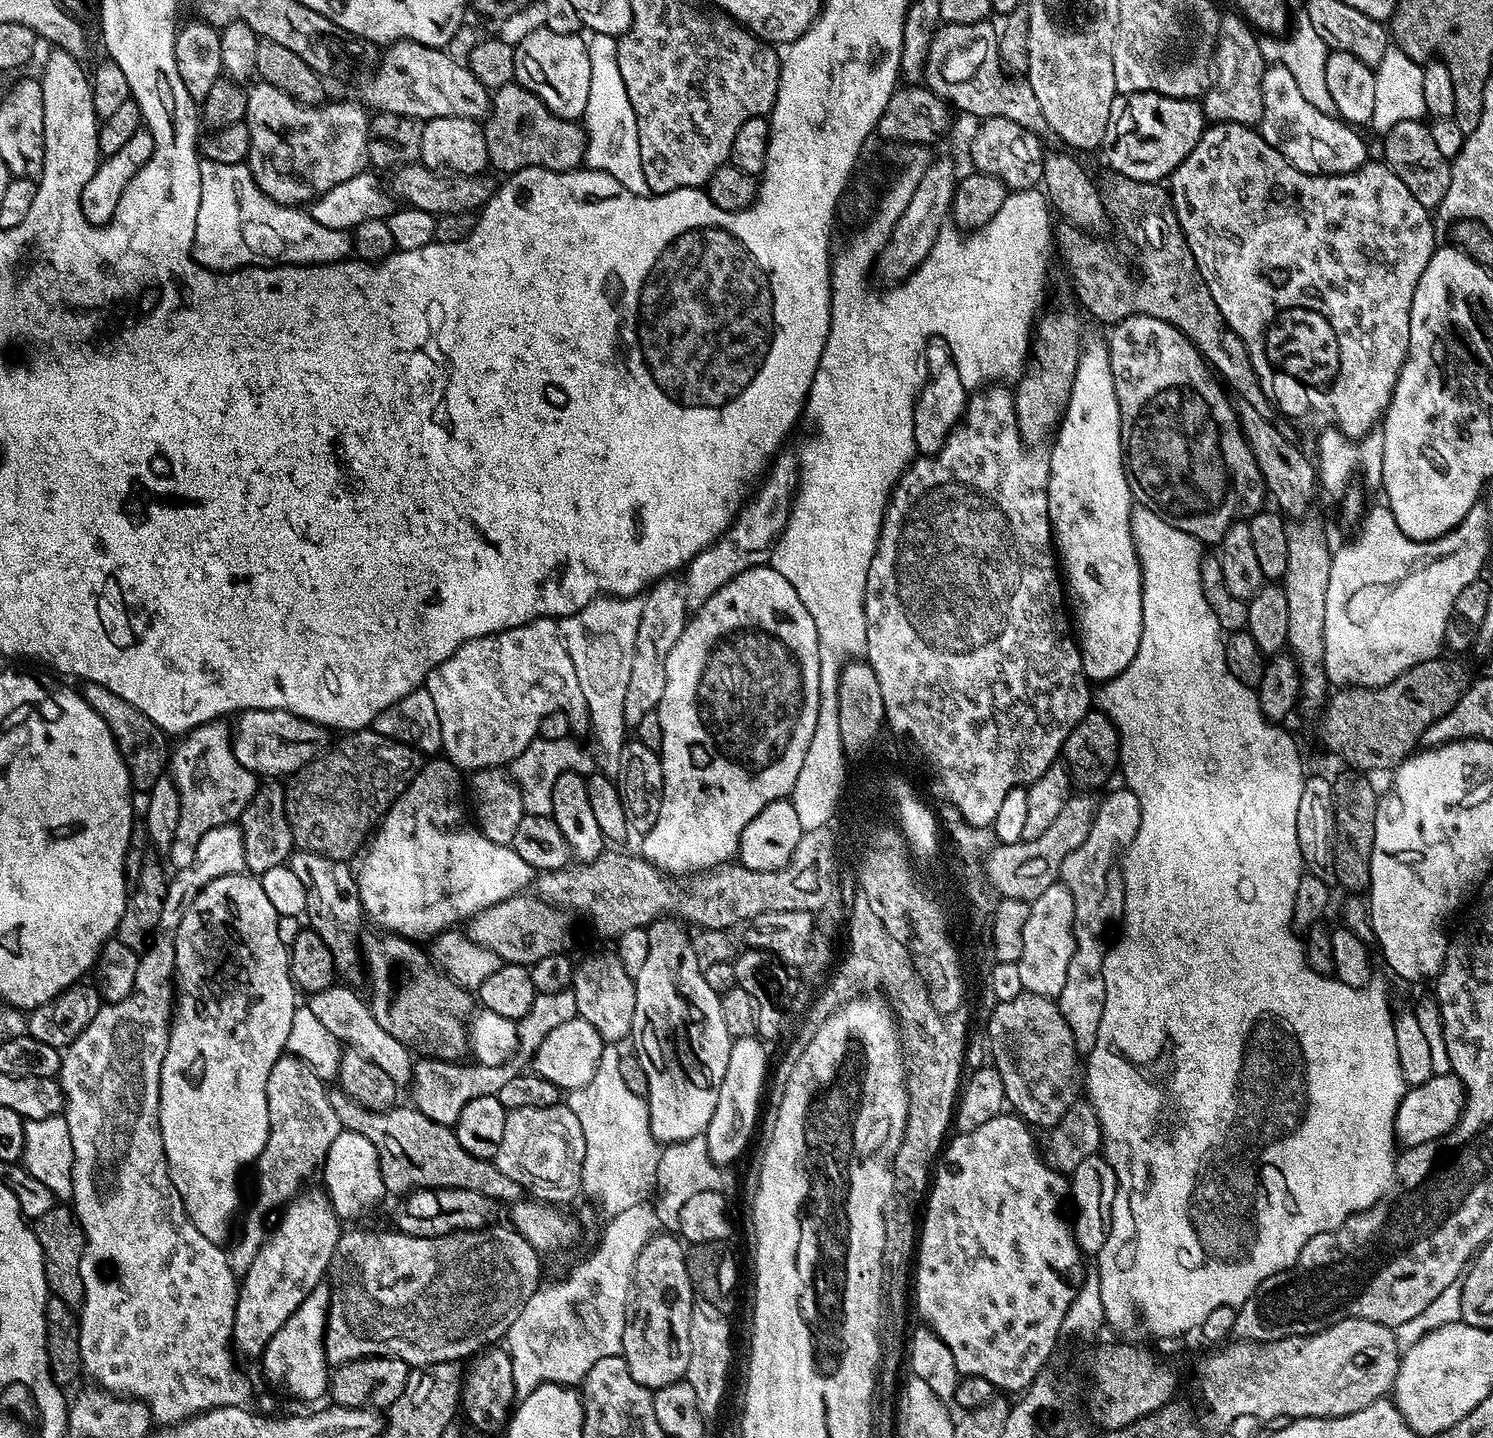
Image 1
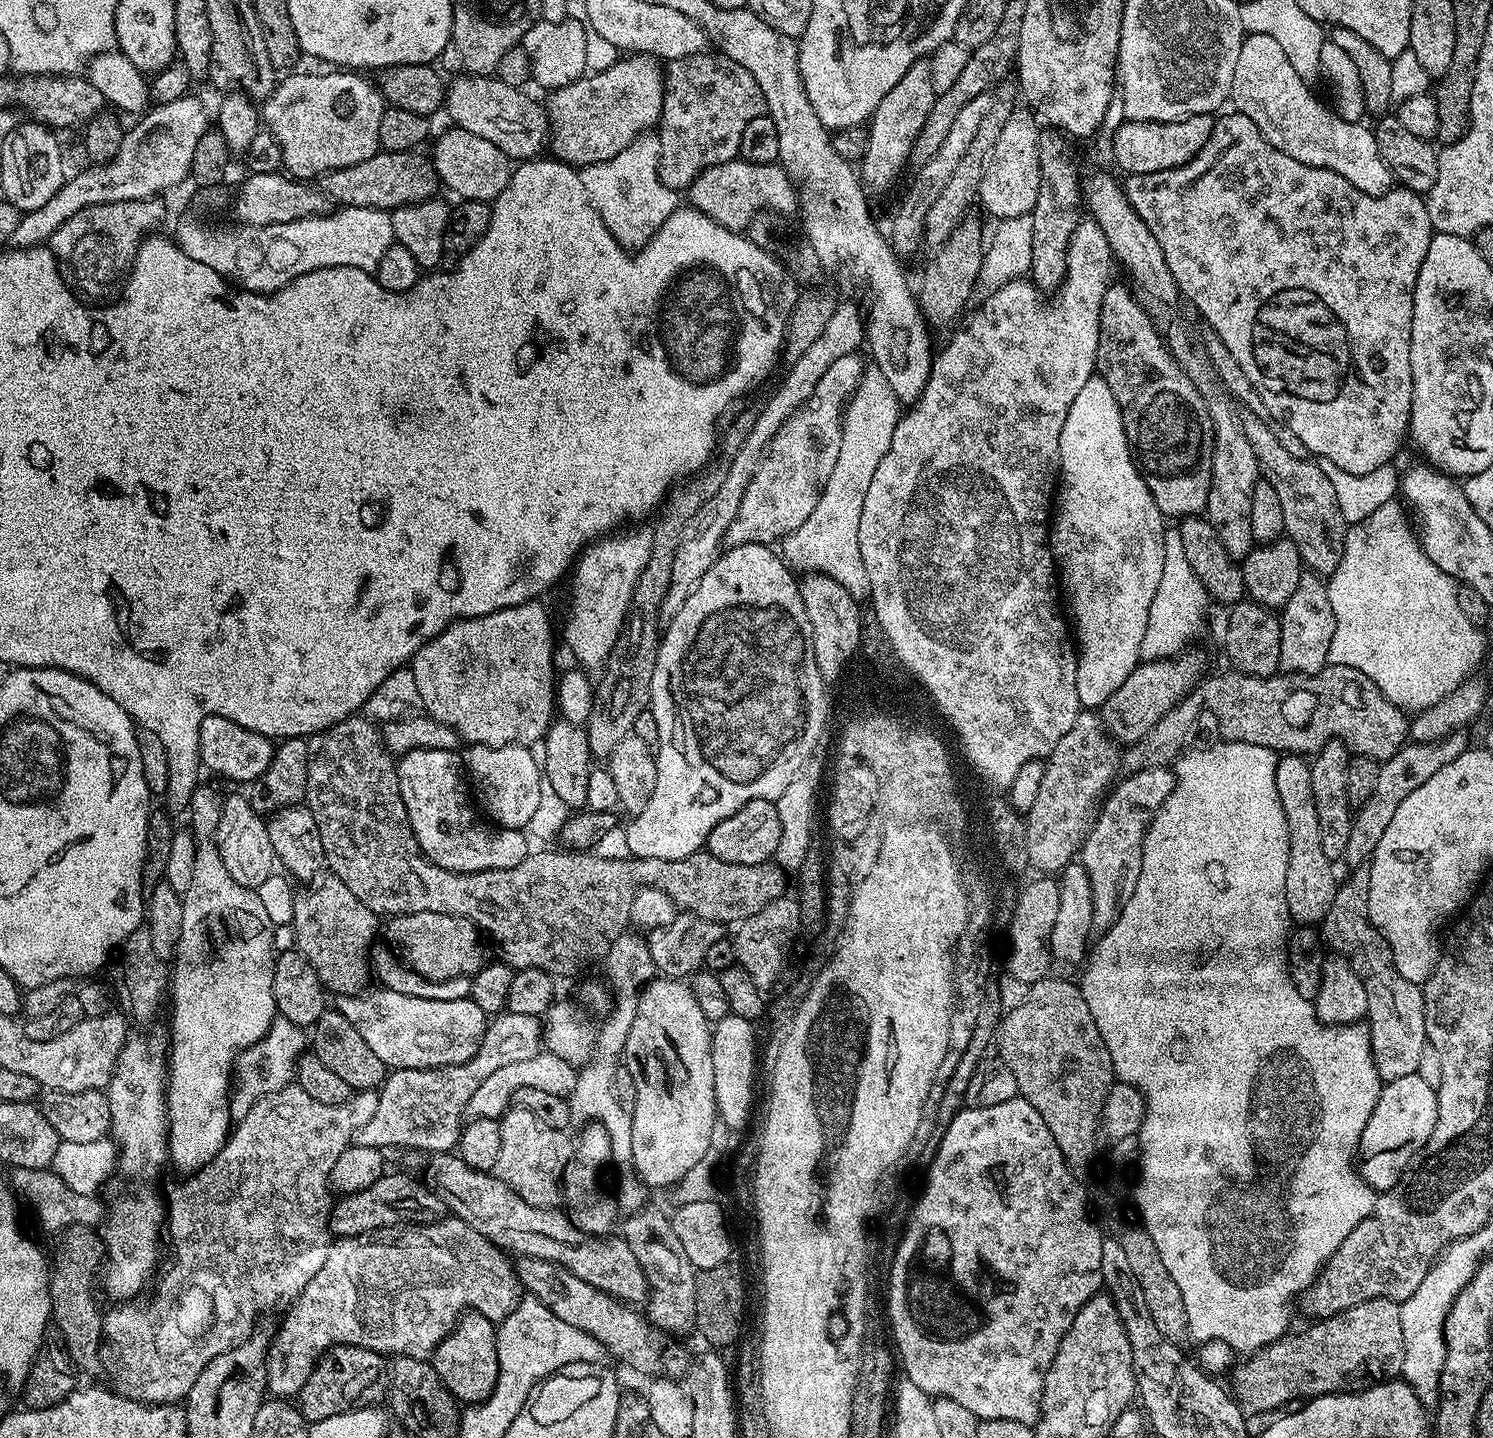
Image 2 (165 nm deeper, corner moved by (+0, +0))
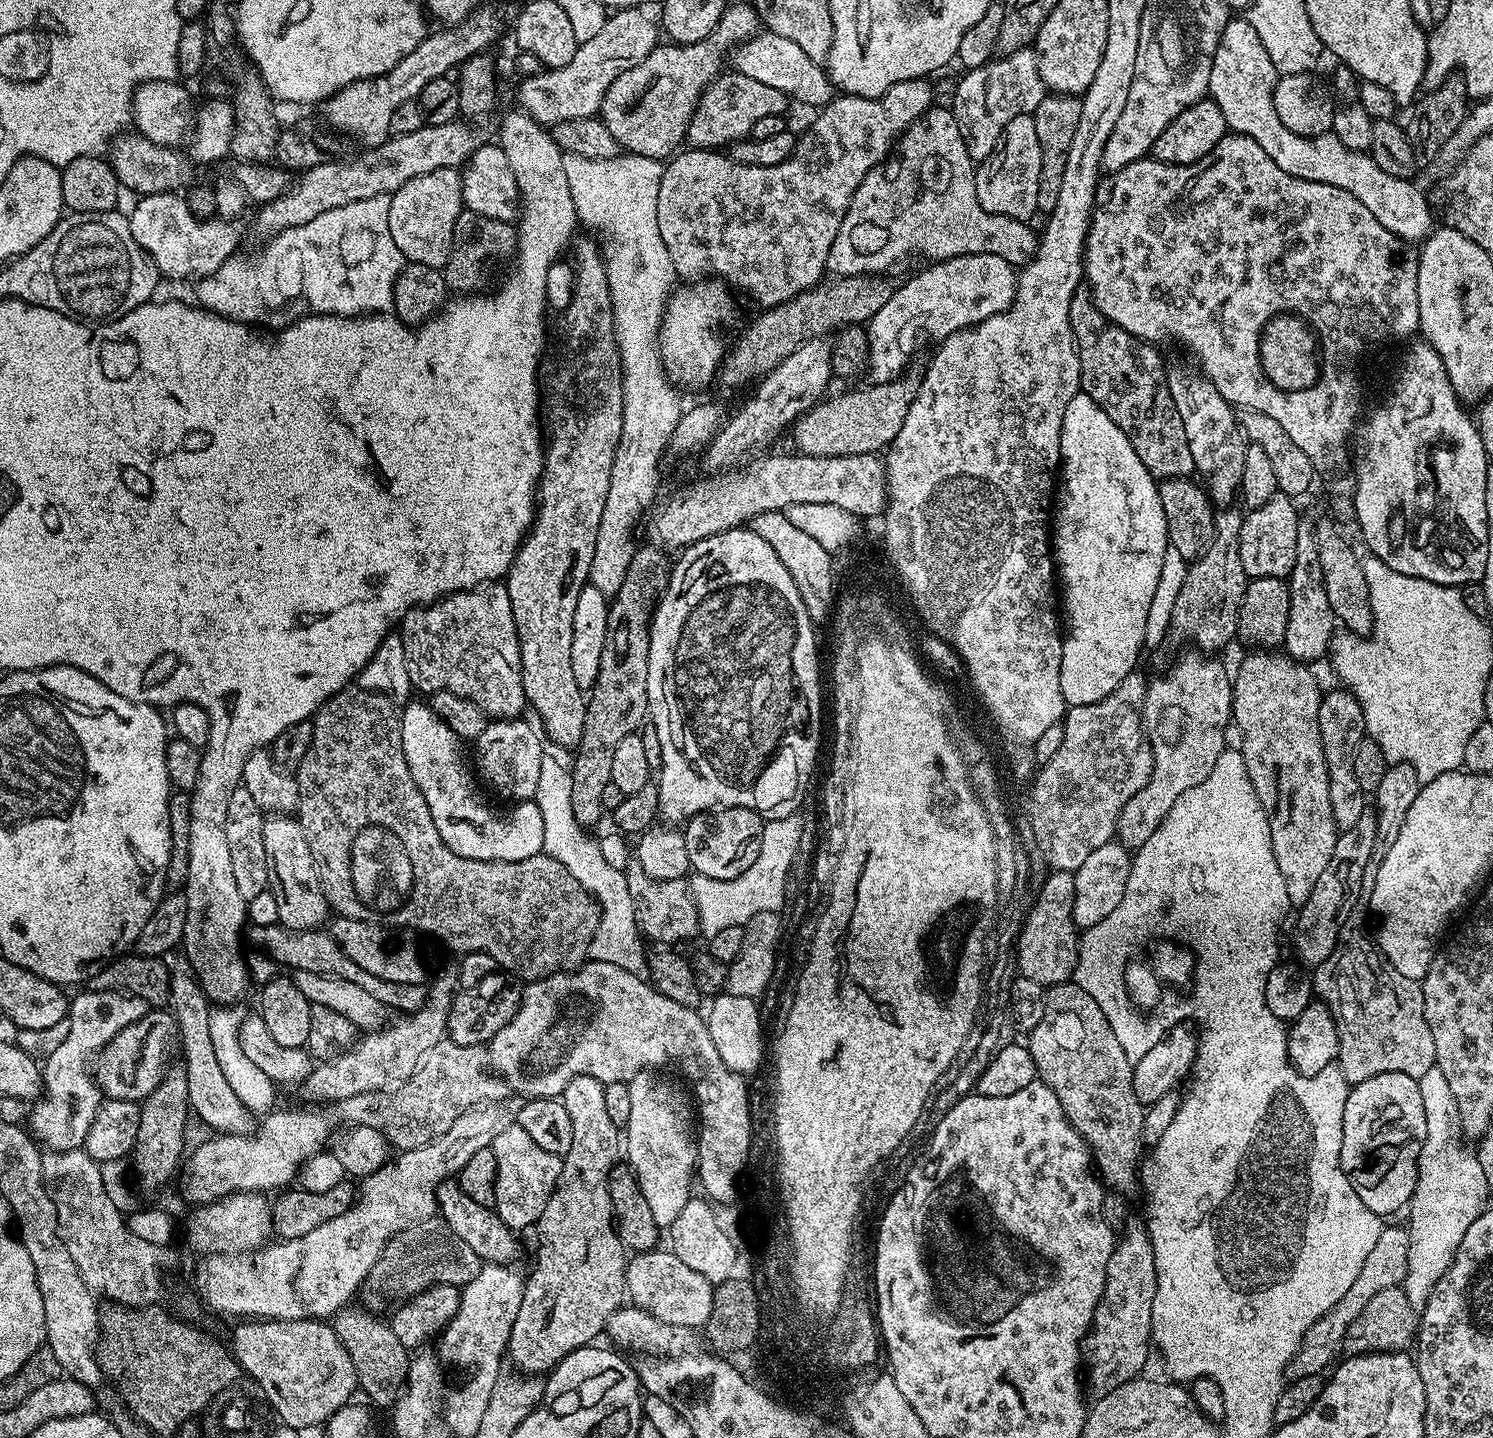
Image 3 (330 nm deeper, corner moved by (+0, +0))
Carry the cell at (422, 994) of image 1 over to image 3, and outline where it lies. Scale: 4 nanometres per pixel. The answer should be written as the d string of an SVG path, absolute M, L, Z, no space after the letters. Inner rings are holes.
M292 814L269 815L262 826L262 842L266 842L268 887L278 902L279 923L299 932L319 929L323 925L320 923L329 919L330 905L320 886L314 854L310 854L310 842L306 842L299 819Z

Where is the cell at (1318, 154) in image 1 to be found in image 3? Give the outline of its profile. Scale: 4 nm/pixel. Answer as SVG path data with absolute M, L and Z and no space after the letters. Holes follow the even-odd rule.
M1245 18L1229 19L1226 30L1222 30L1222 38L1218 42L1218 50L1214 54L1214 62L1210 66L1210 86L1208 96L1222 110L1222 118L1226 118L1229 129L1243 136L1254 138L1274 163L1286 174L1294 174L1294 178L1306 178L1310 182L1326 182L1330 186L1338 186L1342 190L1350 190L1390 234L1394 234L1405 242L1423 241L1433 231L1434 213L1429 197L1424 196L1412 185L1411 179L1394 178L1394 174L1386 174L1378 162L1374 162L1368 152L1355 152L1331 134L1323 136L1299 136L1286 126L1282 126L1282 118L1278 118L1278 110L1274 110L1274 90L1278 73L1270 55L1262 46L1262 39Z

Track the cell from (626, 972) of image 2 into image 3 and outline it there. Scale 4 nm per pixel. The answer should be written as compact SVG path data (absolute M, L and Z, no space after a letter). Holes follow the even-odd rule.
M546 754L542 758L542 770L538 774L536 805L542 810L542 838L544 839L543 855L562 862L584 889L600 905L598 930L592 935L592 944L588 948L588 960L610 962L610 966L622 966L637 974L646 968L646 951L640 943L642 937L636 927L634 898L630 898L630 886L626 886L624 870L614 870L606 858L602 858L599 839L589 834L574 816L570 802L572 793L572 770L567 763L563 764L558 757Z

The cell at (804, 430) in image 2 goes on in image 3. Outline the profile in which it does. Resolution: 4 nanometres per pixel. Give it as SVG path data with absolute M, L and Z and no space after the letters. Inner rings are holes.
M966 254L950 260L929 263L917 276L912 276L904 285L893 291L892 297L867 321L868 362L866 376L872 384L885 384L896 379L909 367L912 355L920 344L920 332L924 336L933 336L936 342L945 340L963 328L980 324L994 314L1007 312L1016 297L1017 269L1006 258L998 258L998 254Z

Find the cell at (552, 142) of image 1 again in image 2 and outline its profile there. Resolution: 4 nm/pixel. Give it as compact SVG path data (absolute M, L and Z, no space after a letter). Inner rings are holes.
M628 54L606 70L585 74L566 86L551 89L547 93L548 100L546 99L551 155L564 164L582 169L587 164L606 162L614 158L614 154L622 154L626 146L659 125L664 105L664 74L665 69L657 57Z

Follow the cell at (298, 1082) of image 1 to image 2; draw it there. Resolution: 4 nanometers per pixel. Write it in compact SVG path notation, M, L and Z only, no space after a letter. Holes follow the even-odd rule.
M289 1086L274 1094L266 1094L258 1102L254 1102L254 1106L250 1106L245 1116L235 1121L228 1141L224 1143L222 1150L218 1150L216 1157L204 1168L191 1173L185 1179L188 1180L185 1184L180 1184L173 1190L172 1197L167 1197L166 1200L166 1236L167 1239L168 1236L172 1239L172 1257L163 1261L155 1277L154 1287L151 1289L152 1301L149 1304L124 1302L103 1313L102 1348L106 1353L107 1363L109 1360L110 1363L116 1364L112 1368L111 1387L119 1395L127 1400L137 1400L139 1404L174 1404L183 1401L190 1394L190 1386L198 1382L198 1374L202 1374L202 1370L206 1370L206 1366L210 1366L210 1362L214 1362L218 1354L226 1354L226 1350L236 1347L252 1335L257 1327L256 1315L259 1312L268 1312L271 1308L283 1309L291 1305L301 1290L308 1285L310 1278L314 1278L314 1274L322 1270L328 1247L334 1242L334 1237L328 1230L328 1216L332 1213L334 1203L334 1195L332 1196L331 1190L328 1189L328 1182L330 1186L330 1177L335 1170L335 1163L342 1157L342 1152L353 1143L360 1128L366 1126L370 1118L374 1118L374 1110L378 1110L379 1101L380 1094L376 1090L357 1091L344 1104L323 1104L315 1098L310 1098L310 1094L306 1094L306 1090L298 1086Z

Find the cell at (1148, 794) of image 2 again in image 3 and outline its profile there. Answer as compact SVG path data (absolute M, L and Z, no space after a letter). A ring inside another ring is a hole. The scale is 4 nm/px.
M1188 650L1176 660L1176 665L1169 672L1161 676L1151 677L1148 680L1148 692L1144 695L1144 705L1140 707L1140 717L1144 723L1144 737L1148 739L1148 745L1152 751L1154 764L1150 774L1150 782L1122 806L1122 814L1118 818L1116 836L1119 843L1129 850L1141 848L1162 826L1162 818L1170 814L1174 802L1186 790L1194 790L1198 782L1206 782L1218 762L1218 758L1226 751L1224 744L1224 727L1232 720L1232 680L1230 672L1227 672L1216 660L1211 660L1211 655L1200 650Z

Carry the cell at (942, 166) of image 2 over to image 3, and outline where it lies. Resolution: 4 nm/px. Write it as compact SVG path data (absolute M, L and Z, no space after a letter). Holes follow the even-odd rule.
M1031 47L1022 48L1009 56L993 58L981 68L967 69L963 75L956 84L950 107L970 158L979 162L998 146L1006 126L1013 118L1035 113L1038 105L1044 101L1046 89L1042 74L1038 74L1036 53Z

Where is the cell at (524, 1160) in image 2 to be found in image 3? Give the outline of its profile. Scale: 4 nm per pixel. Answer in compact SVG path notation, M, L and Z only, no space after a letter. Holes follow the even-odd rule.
M511 1124L494 1138L491 1146L496 1159L496 1181L494 1182L494 1211L506 1226L513 1230L528 1228L537 1223L546 1210L546 1202L556 1189L560 1177L561 1157L550 1154L550 1150L542 1150L520 1124Z

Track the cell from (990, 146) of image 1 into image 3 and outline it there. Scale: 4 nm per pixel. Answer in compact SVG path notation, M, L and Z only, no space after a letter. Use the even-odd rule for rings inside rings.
M1034 115L1013 118L998 146L986 159L979 161L975 169L976 193L978 202L982 202L982 210L1002 214L1006 218L1031 221L1031 216L1038 212L1038 178L1041 170L1042 150L1038 130L1034 130Z

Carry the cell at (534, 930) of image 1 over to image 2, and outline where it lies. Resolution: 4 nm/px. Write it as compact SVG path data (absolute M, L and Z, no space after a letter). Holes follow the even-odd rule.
M415 912L409 916L391 917L387 924L387 943L395 949L399 959L407 967L422 974L422 978L427 980L449 980L459 976L471 978L486 963L482 933L474 922L466 918L450 914Z

